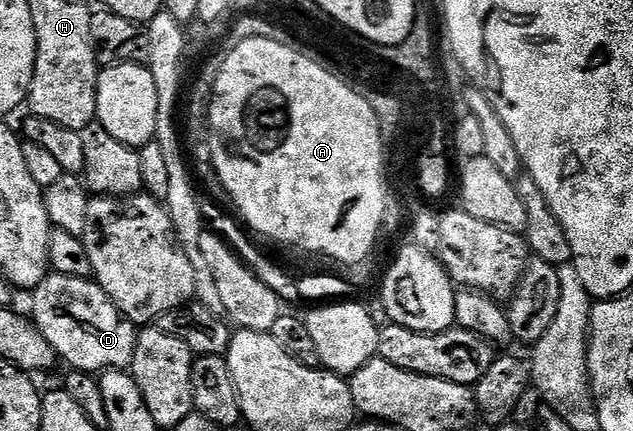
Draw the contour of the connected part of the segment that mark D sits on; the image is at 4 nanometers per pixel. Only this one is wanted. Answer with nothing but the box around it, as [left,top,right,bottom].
[30,273,137,373]

